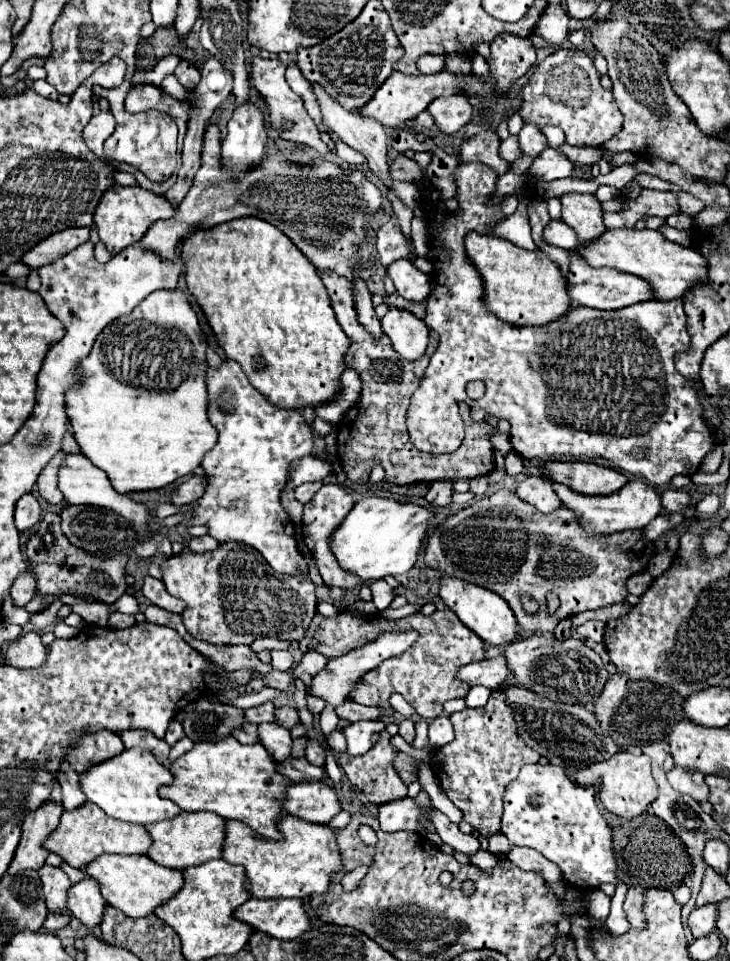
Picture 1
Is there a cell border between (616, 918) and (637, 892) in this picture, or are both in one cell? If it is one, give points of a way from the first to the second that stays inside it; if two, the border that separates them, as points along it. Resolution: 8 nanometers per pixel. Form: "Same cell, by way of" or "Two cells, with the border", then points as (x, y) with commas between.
Two cells, with the border (629, 887), (623, 907), (626, 913), (626, 918), (628, 918), (629, 920), (630, 926)

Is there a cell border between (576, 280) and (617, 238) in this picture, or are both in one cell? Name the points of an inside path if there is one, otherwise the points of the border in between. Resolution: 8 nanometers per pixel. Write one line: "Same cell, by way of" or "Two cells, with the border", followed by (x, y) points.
Two cells, with the border (576, 249), (583, 254), (583, 257), (591, 267), (610, 267), (644, 279), (647, 283), (650, 283), (651, 289), (654, 291), (654, 298)

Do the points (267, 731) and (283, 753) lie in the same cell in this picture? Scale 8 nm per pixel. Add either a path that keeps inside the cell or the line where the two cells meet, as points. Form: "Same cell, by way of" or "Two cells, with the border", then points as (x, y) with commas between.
Same cell, by way of (273, 745)

